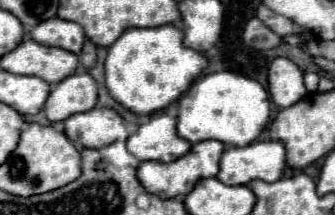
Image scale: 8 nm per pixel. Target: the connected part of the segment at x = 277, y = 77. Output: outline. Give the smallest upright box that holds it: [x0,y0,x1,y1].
[269,58,307,108]

